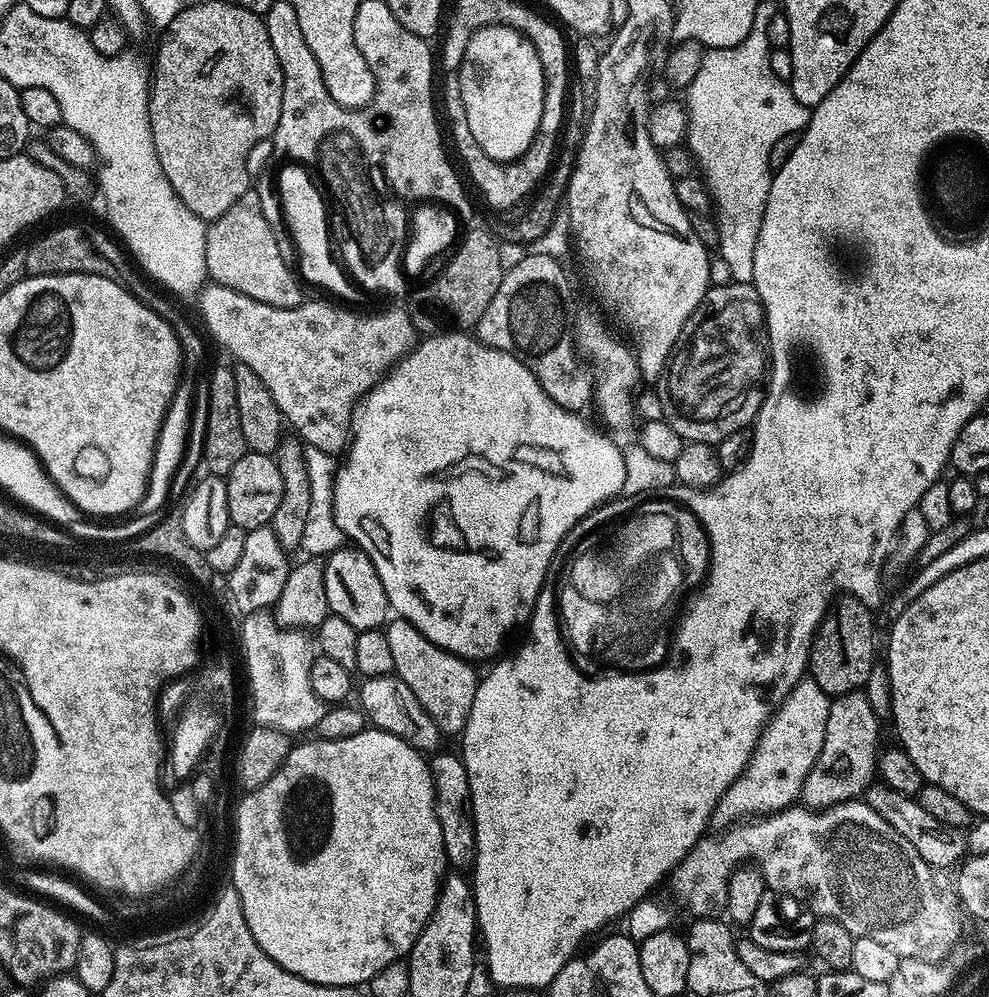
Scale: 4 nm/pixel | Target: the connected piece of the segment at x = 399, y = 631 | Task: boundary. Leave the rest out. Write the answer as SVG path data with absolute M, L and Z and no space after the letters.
M399 618L387 621L386 631L390 638L390 651L394 657L394 673L399 676L410 690L414 690L414 698L422 702L422 706L436 719L441 733L463 733L470 708L474 706L474 694L478 683L478 672L473 665L453 652L447 652L430 642L410 622Z

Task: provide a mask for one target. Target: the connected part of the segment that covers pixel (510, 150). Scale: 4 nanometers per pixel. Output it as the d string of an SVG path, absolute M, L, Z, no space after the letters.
M487 24L484 28L477 29L470 38L458 75L460 75L460 100L464 103L462 120L468 126L468 134L473 143L491 160L519 161L530 146L530 142L534 142L534 134L542 118L542 106L546 95L542 62L538 62L536 46L529 42L517 28L507 28L504 24Z

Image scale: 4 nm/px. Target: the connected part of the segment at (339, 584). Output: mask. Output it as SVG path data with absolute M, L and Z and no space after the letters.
M355 546L339 548L324 561L324 581L326 582L326 602L331 615L346 618L357 632L379 628L389 619L390 609L386 590L382 590L382 578L374 570L374 562L362 549Z

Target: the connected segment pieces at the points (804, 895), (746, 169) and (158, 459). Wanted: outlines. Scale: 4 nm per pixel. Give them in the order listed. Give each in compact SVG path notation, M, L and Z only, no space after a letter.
M863 799L848 800L819 810L807 806L783 808L781 812L748 818L720 831L724 832L699 837L686 858L682 858L680 865L670 873L677 902L686 911L693 912L693 917L712 918L723 913L728 907L728 879L737 868L751 862L773 893L781 892L801 900L810 911L817 912L817 917L842 922L852 936L874 938L874 942L882 942L882 946L894 950L901 958L918 956L916 945L927 953L932 941L939 943L955 936L956 908L953 903L957 894L950 880L944 877L947 875L938 875L937 869L929 866L922 854L918 854L890 822Z
M756 32L756 40L742 38L738 46L707 49L698 74L694 74L694 82L690 82L686 90L686 148L700 163L699 175L707 184L711 203L720 211L714 216L720 225L718 255L724 259L732 275L729 277L738 284L751 284L754 278L754 246L758 246L758 230L762 226L766 198L770 194L774 175L774 169L770 166L770 150L774 150L774 142L778 142L778 138L786 138L786 134L791 132L803 133L810 115L810 110L794 98L791 87L778 79L774 70L764 70L764 47L767 45L766 32Z
M138 286L137 298L171 326L172 332L176 336L176 341L180 346L182 373L180 384L176 388L174 398L168 404L167 412L163 418L163 424L160 427L147 490L144 492L143 498L136 504L135 513L138 516L148 516L163 506L170 490L170 484L184 458L186 444L188 442L188 432L190 430L190 412L192 410L192 400L196 388L196 376L206 352L201 336L190 324L189 320L168 300L170 298L167 295L164 295L164 297L157 292L152 286L149 286L146 292L144 292L144 288L140 290L140 286Z

